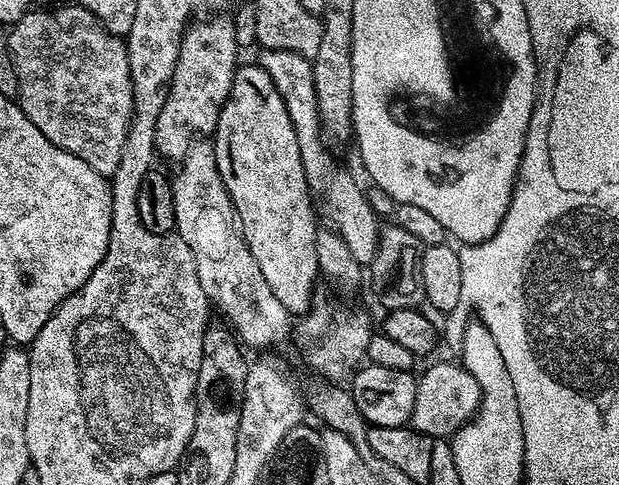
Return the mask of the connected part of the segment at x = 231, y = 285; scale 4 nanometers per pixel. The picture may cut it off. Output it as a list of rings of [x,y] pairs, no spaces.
[[[206,139],[195,140],[177,169],[178,181],[176,177],[173,182],[176,203],[174,227],[177,236],[182,237],[192,251],[206,300],[215,310],[226,312],[225,320],[247,348],[266,349],[278,344],[289,331],[291,334],[292,314],[280,299],[276,299],[272,287],[268,287],[260,271],[260,263],[256,263],[244,239],[238,212],[234,210],[228,187],[224,187],[224,179],[218,170],[213,144]]]

